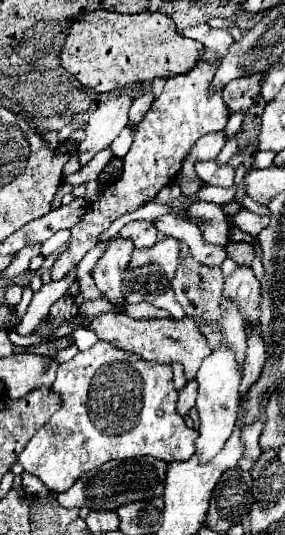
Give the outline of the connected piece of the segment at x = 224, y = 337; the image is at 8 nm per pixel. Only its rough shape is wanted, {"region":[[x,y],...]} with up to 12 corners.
{"region":[[191,256],[171,288],[187,316],[203,316],[209,346],[229,346],[245,368],[247,334],[223,300],[221,268]]}

